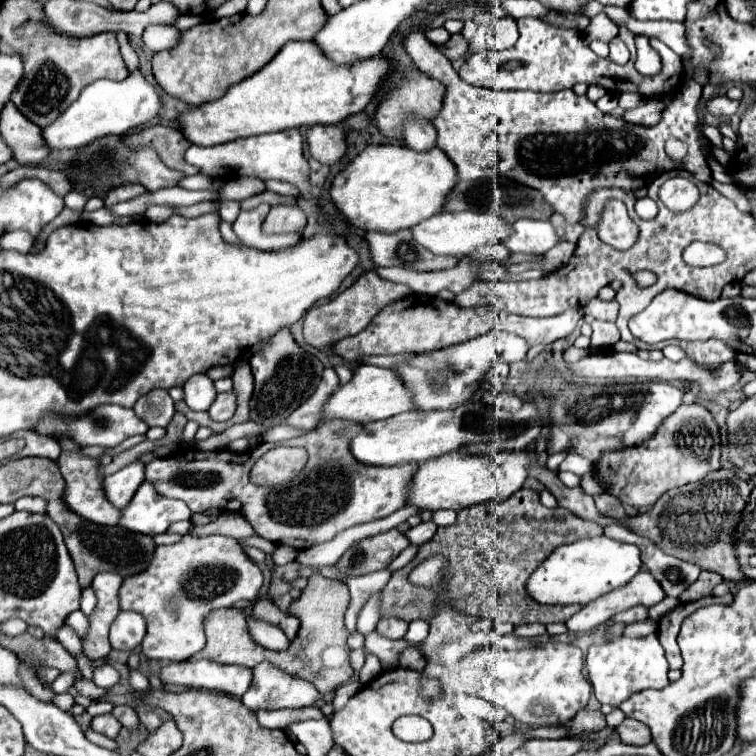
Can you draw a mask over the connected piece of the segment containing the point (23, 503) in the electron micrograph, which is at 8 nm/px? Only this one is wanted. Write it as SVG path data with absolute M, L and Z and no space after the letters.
M22 497L14 503L16 511L28 511L28 513L38 513L38 511L46 511L46 501L40 497Z

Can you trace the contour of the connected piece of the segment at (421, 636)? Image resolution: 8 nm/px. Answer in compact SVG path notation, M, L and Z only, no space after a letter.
M418 619L418 621L412 621L410 623L410 629L408 629L408 633L406 633L404 639L408 643L416 645L416 643L422 643L426 639L426 635L428 635L428 623L422 621L422 619Z

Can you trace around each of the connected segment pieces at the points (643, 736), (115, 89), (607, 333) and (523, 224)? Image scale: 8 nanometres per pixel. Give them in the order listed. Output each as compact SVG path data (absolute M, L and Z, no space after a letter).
M624 719L616 731L620 735L620 741L626 745L646 745L652 741L650 729L636 719Z
M140 69L128 75L124 81L98 79L90 83L80 97L52 123L44 129L46 145L52 151L58 149L76 149L108 135L124 135L130 129L136 129L148 121L152 121L162 107L162 99L154 85L150 85Z
M594 321L592 329L594 329L594 333L592 333L592 345L594 347L610 347L616 341L620 341L620 333L618 333L618 327L614 323Z
M516 221L514 231L516 233L506 239L506 247L512 253L542 255L560 243L550 221Z

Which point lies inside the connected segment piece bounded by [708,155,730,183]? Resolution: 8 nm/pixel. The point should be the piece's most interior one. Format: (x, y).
(719, 173)

